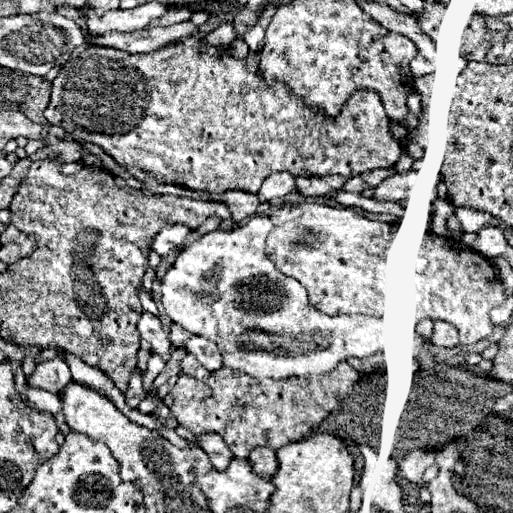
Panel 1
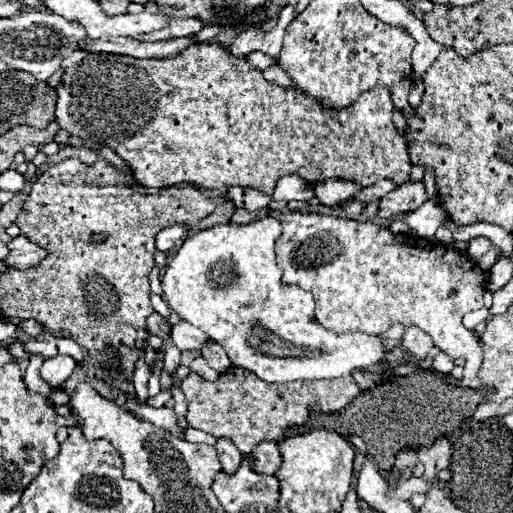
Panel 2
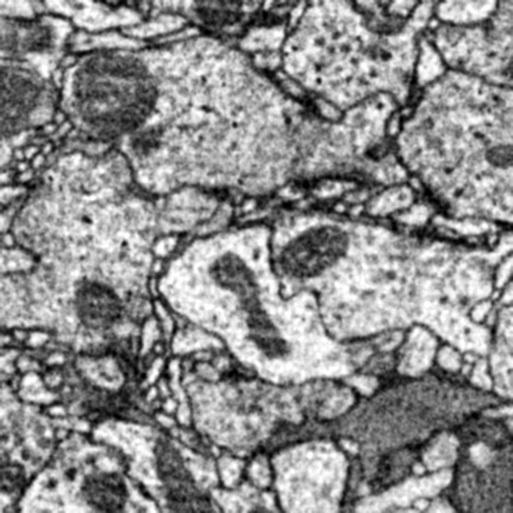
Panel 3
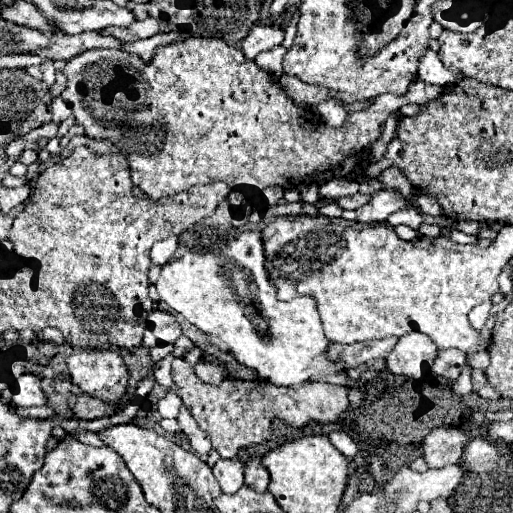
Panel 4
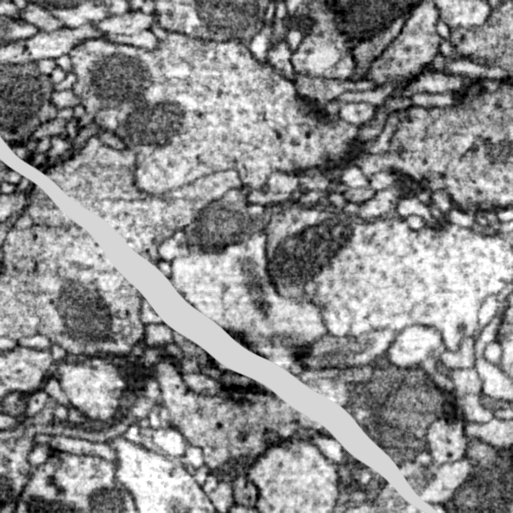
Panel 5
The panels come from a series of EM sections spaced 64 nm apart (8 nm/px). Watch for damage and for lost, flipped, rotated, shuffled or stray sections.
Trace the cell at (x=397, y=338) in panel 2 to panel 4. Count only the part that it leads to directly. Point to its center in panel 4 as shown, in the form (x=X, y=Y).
(x=357, y=355)

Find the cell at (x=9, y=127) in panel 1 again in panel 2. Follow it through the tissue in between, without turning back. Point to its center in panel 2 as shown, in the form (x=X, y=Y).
(x=1, y=155)

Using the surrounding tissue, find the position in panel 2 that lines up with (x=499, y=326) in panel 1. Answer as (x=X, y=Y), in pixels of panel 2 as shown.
(x=475, y=328)

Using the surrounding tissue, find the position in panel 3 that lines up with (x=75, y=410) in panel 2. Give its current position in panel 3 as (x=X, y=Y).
(x=76, y=412)

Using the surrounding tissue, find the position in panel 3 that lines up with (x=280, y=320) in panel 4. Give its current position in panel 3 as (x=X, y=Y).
(x=280, y=320)

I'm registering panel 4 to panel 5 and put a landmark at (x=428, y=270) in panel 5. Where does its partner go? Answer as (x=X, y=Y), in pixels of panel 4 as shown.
(x=416, y=283)

